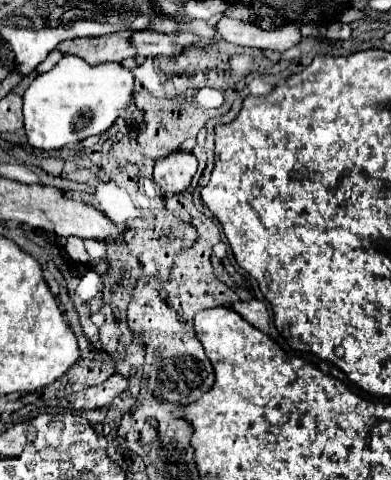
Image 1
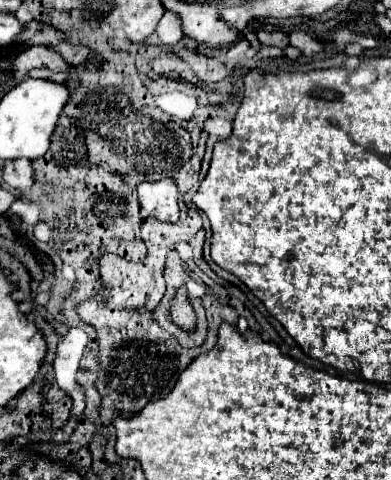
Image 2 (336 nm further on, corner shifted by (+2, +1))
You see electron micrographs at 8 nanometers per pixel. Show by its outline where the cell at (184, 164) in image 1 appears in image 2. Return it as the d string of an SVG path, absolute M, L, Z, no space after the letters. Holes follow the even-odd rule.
M165 177L161 181L143 181L137 191L139 205L147 211L147 215L169 223L175 223L179 219L179 191L177 183L171 177Z

